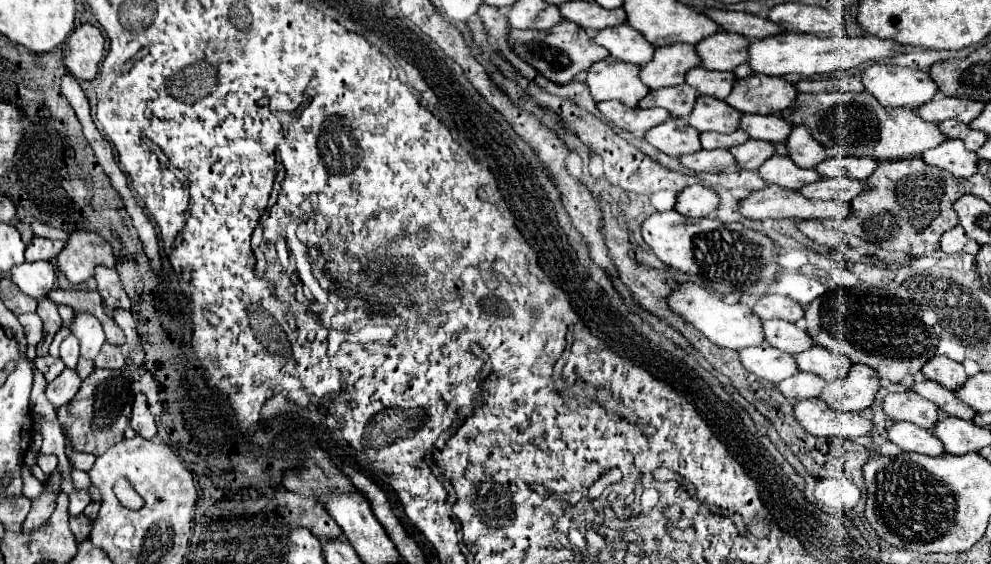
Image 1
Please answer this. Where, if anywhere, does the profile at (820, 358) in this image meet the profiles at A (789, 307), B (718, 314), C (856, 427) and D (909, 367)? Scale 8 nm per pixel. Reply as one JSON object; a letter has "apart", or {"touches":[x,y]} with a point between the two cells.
{"A":"apart","B":"apart","C":"apart","D":{"touches":[835,352]}}

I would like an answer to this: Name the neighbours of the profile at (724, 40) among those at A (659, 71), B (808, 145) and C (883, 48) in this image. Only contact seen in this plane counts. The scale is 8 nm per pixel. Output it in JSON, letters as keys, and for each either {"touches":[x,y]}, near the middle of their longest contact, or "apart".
{"A":{"touches":[697,54]},"B":"apart","C":{"touches":[746,51]}}

